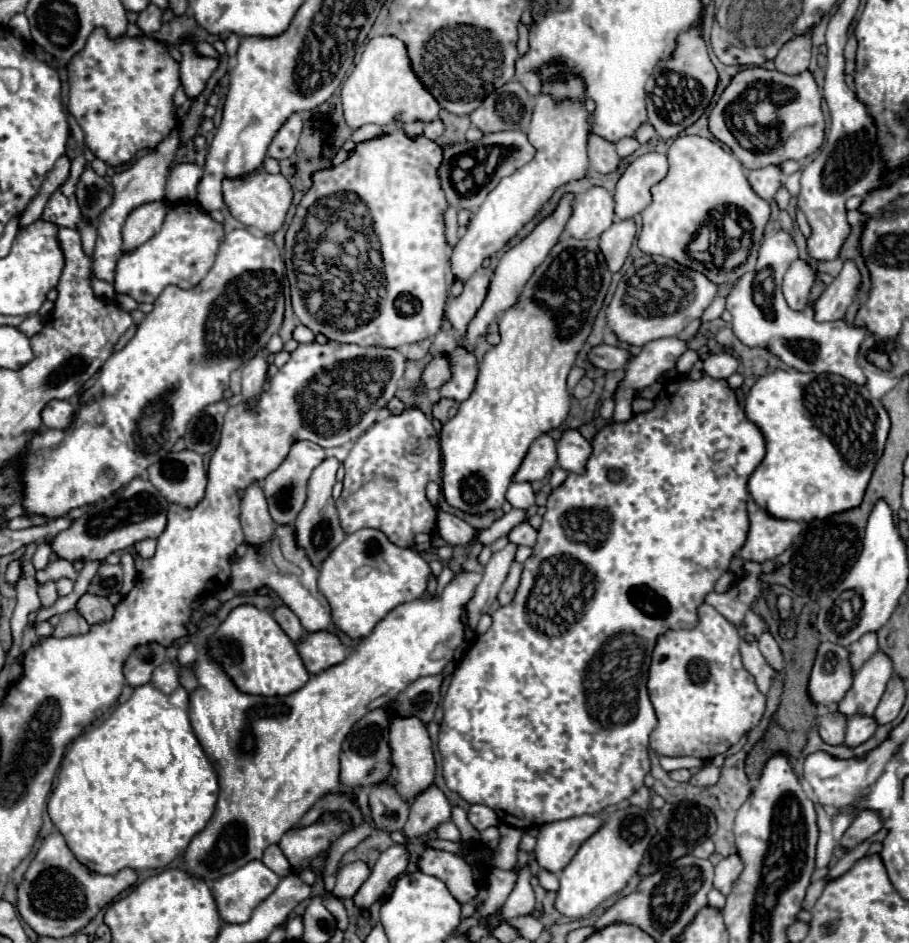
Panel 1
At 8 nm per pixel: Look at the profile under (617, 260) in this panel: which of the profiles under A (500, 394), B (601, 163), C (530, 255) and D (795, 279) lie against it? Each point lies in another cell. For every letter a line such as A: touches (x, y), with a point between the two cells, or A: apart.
A: touches (604, 256)
B: apart
C: apart
D: apart

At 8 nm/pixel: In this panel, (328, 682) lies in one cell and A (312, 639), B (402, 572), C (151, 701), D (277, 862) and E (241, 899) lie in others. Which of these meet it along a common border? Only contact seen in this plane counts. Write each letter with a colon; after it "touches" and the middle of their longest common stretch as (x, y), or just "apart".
A: touches (336, 663)
B: touches (386, 614)
C: touches (211, 765)
D: touches (265, 848)
E: touches (235, 870)

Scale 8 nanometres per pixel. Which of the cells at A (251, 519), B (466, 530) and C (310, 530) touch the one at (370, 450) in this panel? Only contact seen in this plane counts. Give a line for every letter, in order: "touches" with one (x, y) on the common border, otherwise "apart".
A: apart
B: touches (436, 521)
C: touches (339, 518)

